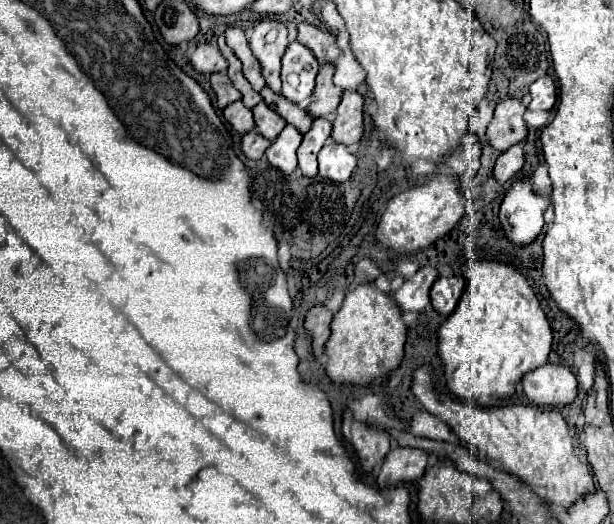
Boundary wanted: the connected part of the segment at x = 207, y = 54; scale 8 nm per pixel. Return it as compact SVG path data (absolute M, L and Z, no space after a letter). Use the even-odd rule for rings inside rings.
M199 44L191 56L191 64L203 76L227 70L227 60L221 56L219 48L211 44Z

